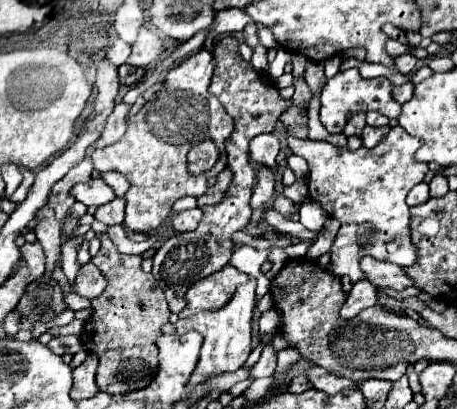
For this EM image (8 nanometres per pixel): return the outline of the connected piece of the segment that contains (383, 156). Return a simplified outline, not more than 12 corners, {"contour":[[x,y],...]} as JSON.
{"contour":[[400,125],[372,149],[288,136],[338,219],[332,273],[414,265],[408,191],[428,171]]}

